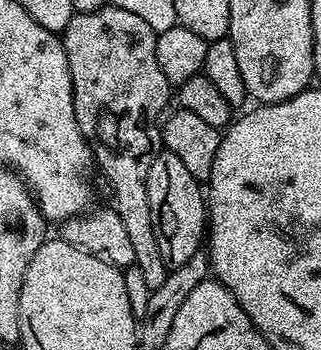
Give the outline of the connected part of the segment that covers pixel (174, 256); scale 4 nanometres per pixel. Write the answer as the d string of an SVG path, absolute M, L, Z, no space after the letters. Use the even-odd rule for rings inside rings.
M157 153L148 173L150 196L150 224L154 224L154 237L158 239L158 252L170 268L186 264L201 249L206 238L206 194L202 183L190 176L178 156Z

